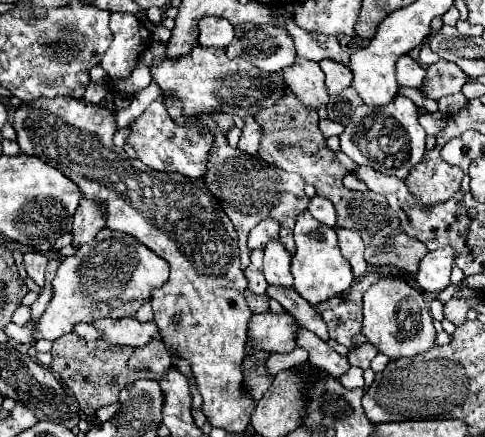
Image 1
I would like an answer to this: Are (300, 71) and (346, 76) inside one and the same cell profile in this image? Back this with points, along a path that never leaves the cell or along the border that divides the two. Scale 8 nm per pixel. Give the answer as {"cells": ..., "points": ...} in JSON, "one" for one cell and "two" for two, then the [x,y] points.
{"cells":"two","points":[[319,62],[322,71],[325,73],[326,89],[328,90],[330,97]]}

